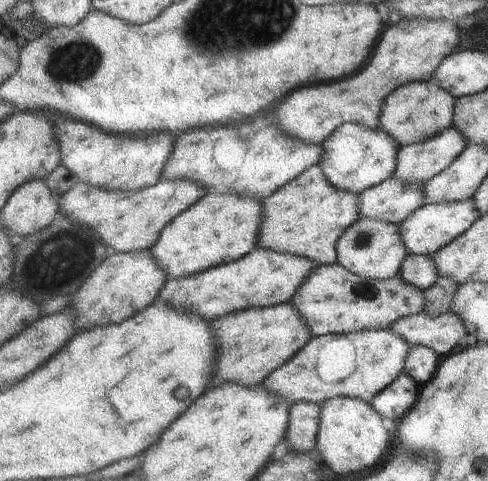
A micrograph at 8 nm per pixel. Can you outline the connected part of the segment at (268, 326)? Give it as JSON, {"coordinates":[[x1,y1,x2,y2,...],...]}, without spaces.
{"coordinates":[[290,302,273,308,249,308,249,312,223,316,219,320,213,320,212,327,217,339,217,346,219,346,219,366,217,366,213,384,209,384,208,388,219,388,229,382,259,386,273,374,273,371,283,366,285,362,289,362,297,352,305,348,305,345,312,339,307,322,301,318,301,313,297,312,295,306]]}

